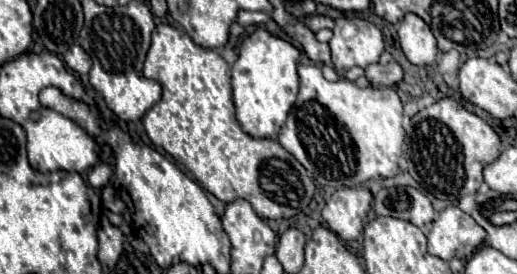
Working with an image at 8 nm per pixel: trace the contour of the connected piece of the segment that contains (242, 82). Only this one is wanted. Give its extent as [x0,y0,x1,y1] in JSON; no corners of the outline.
[232,29,300,139]

